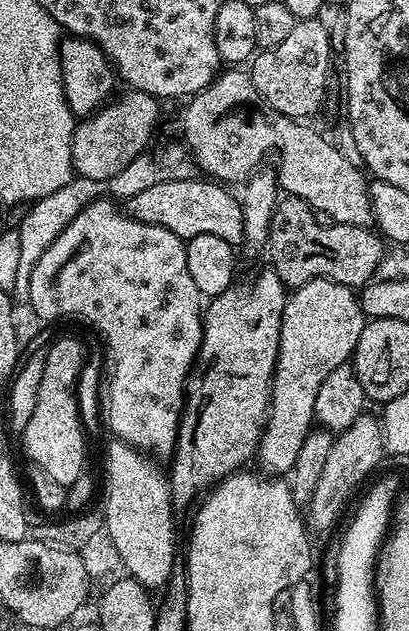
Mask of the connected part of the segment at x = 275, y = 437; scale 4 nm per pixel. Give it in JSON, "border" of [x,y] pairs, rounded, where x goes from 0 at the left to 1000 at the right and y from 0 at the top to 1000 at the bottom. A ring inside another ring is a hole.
{"border":[[[775,441],[726,455],[702,471],[685,513],[670,602],[660,607],[665,655],[650,664],[626,712],[626,732],[631,729],[653,745],[653,753],[689,754],[719,740],[733,704],[743,704],[770,674],[773,621],[782,621],[782,609],[792,609],[802,590],[863,569],[880,526],[897,509],[878,468],[858,455],[800,441]]]}

